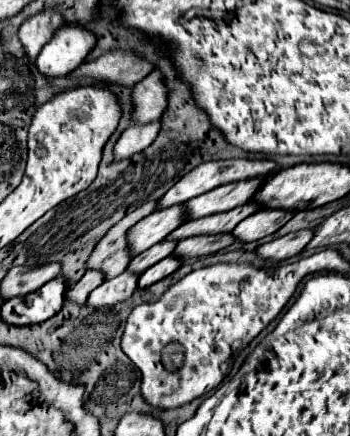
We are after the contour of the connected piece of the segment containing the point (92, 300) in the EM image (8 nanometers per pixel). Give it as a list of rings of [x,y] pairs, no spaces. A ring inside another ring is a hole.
[[[123,272],[111,280],[105,280],[101,286],[97,286],[89,298],[87,306],[91,308],[103,308],[103,306],[115,306],[123,300],[127,300],[137,288],[137,274]]]

